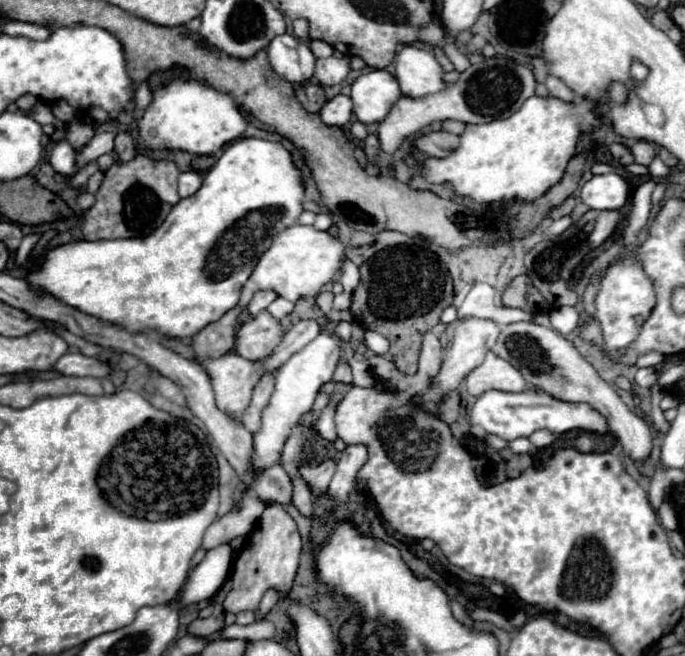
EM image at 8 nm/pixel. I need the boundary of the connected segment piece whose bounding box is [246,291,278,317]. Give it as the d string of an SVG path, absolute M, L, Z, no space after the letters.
M258 291L258 293L254 293L252 301L250 301L248 307L246 307L248 315L250 315L250 317L256 317L256 315L258 315L262 309L266 309L276 297L278 297L278 295L276 295L274 291Z

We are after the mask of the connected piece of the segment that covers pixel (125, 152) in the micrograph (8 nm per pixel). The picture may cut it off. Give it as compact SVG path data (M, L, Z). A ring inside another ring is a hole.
M118 133L114 139L114 151L118 153L120 163L128 163L136 155L136 145L128 133Z

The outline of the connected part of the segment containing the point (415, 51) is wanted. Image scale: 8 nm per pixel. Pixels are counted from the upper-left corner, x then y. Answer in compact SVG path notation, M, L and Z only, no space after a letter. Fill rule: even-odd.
M404 45L396 55L396 79L404 97L422 99L430 93L444 91L450 87L450 83L444 81L444 73L444 67L430 49Z

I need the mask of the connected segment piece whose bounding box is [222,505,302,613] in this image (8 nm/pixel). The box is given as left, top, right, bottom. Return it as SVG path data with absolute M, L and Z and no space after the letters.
M268 505L260 517L258 529L250 533L246 547L248 549L242 549L242 553L238 555L234 563L234 571L230 577L232 589L222 603L224 611L230 611L230 613L256 611L262 595L268 589L278 589L282 595L288 593L296 577L296 569L300 563L300 551L302 551L296 521L280 505Z

